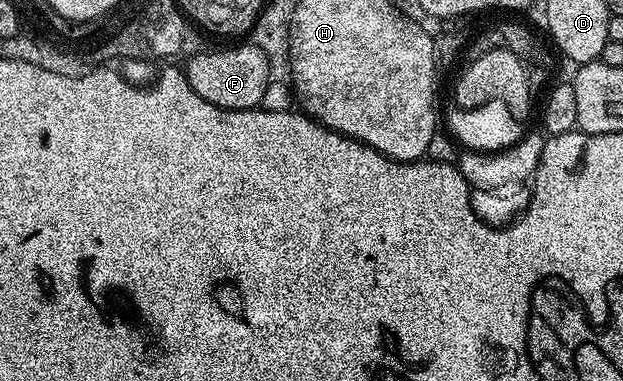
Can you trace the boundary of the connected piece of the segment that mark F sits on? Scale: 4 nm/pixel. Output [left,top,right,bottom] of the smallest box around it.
[183,45,271,109]

